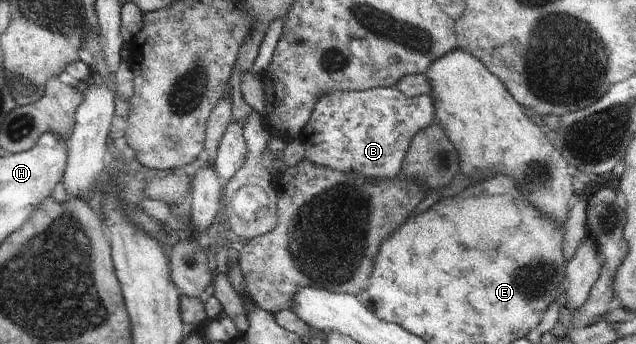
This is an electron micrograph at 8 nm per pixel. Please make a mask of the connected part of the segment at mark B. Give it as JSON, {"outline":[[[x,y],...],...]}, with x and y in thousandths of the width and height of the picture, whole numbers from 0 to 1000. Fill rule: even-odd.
{"outline":[[[623,250],[571,265],[516,265],[497,294],[487,349],[469,398],[478,419],[480,459],[494,477],[572,506],[575,517],[619,517],[623,506],[631,506],[646,401],[660,375],[686,355],[684,343],[684,294],[678,276],[643,282]]]}

